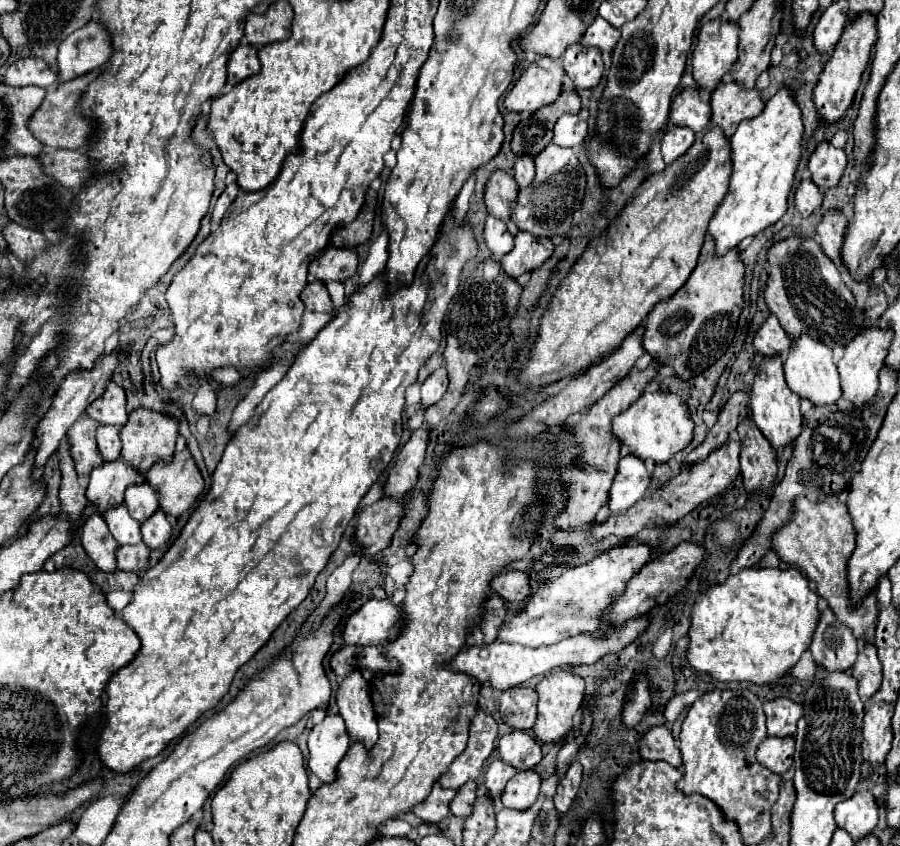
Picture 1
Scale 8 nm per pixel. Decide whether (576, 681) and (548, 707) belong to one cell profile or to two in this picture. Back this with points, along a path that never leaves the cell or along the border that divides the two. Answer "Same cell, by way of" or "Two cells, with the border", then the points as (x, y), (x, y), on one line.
Same cell, by way of (555, 704)

